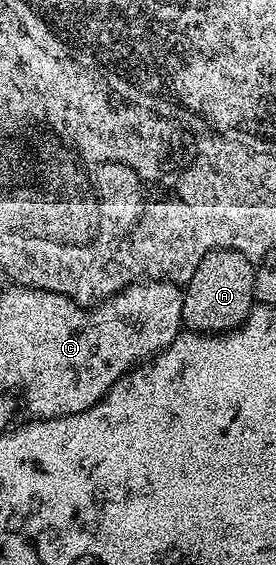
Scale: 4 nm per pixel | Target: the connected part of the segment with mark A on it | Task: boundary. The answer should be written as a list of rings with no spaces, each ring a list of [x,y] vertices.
[[[211,251],[198,261],[194,277],[183,288],[182,324],[197,333],[223,333],[242,326],[256,297],[256,267],[241,251]]]

